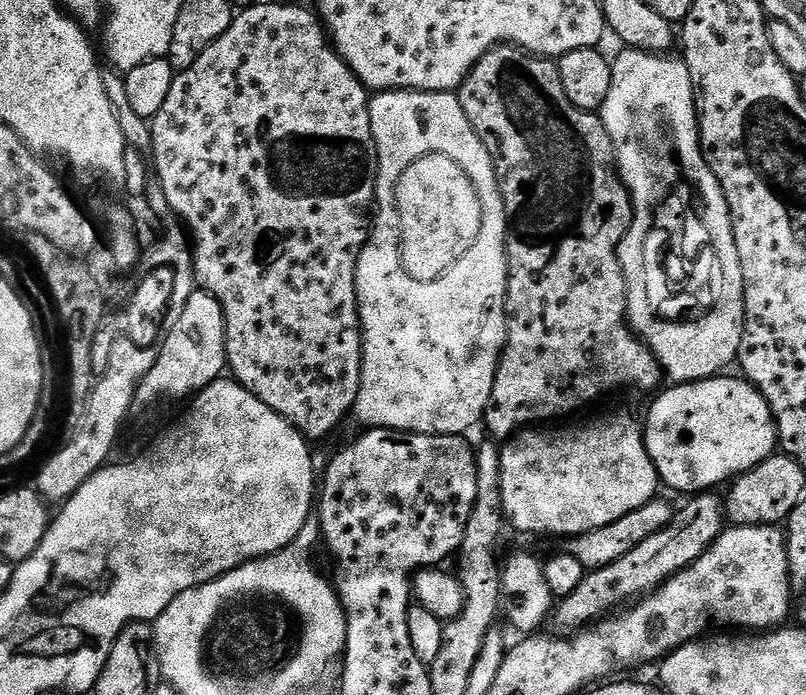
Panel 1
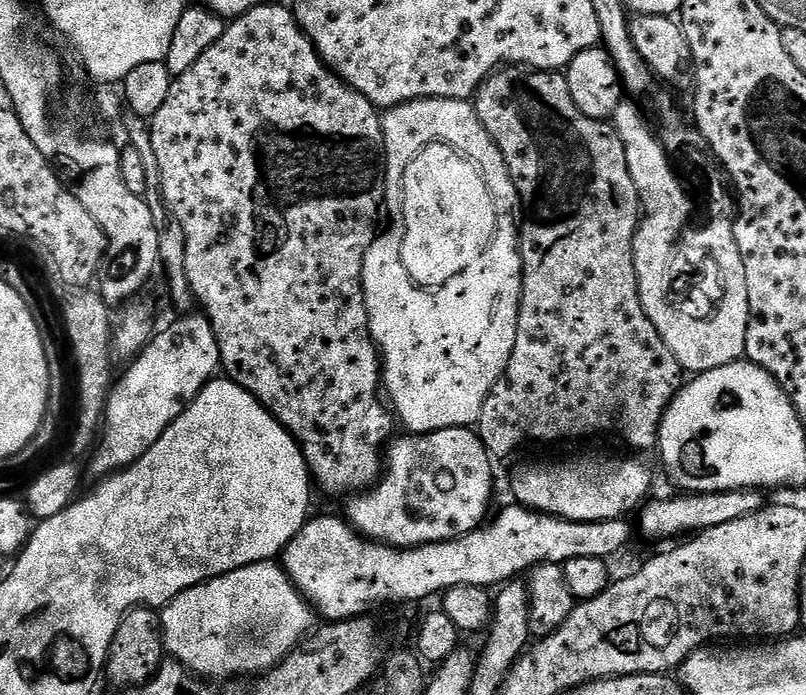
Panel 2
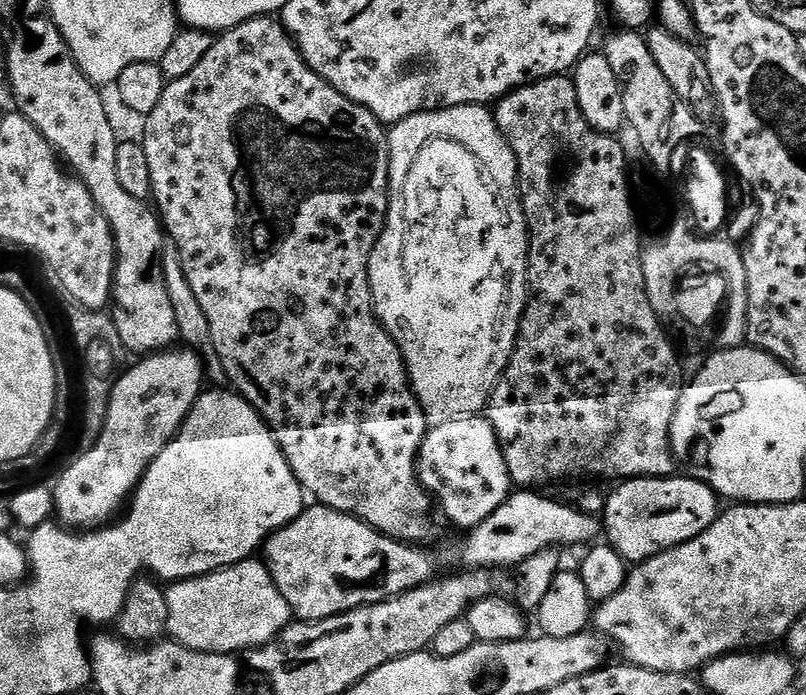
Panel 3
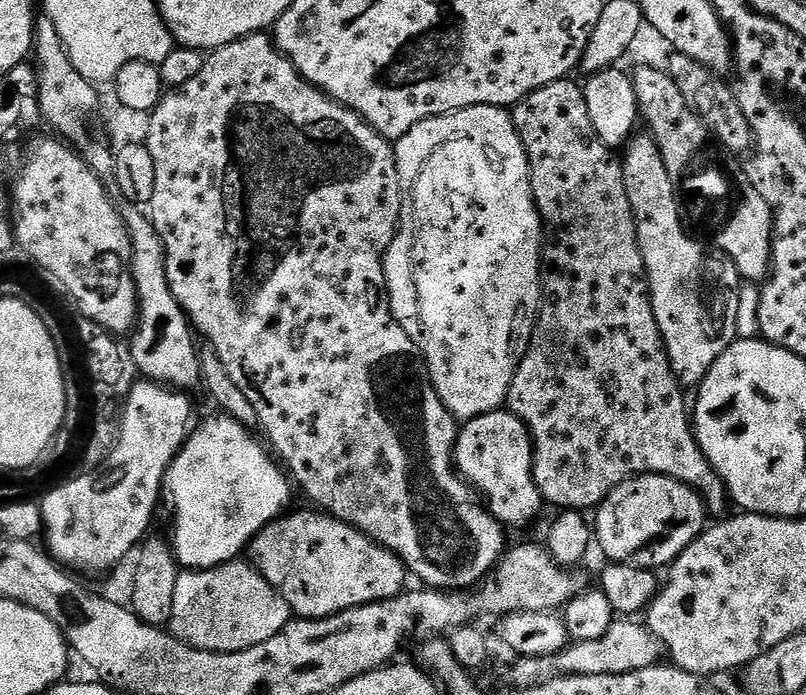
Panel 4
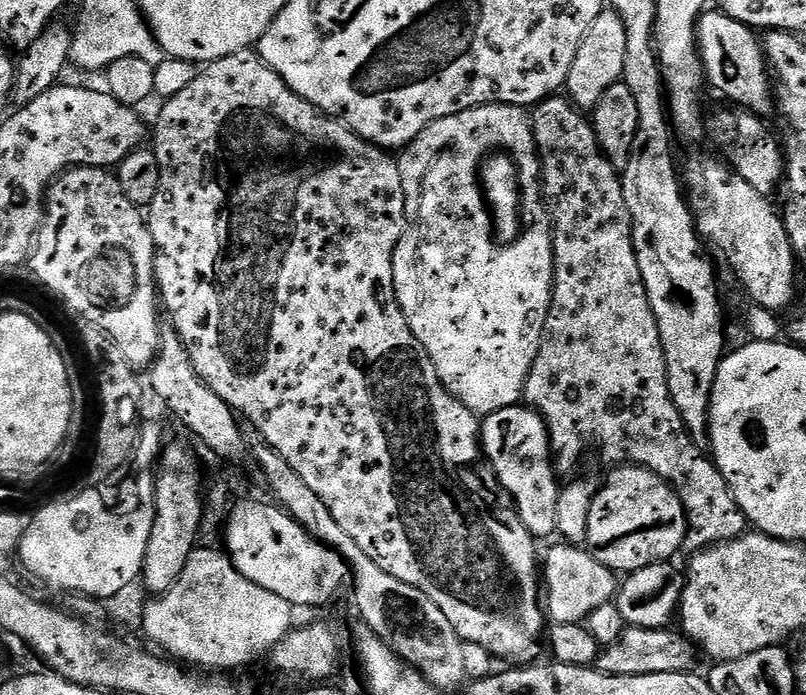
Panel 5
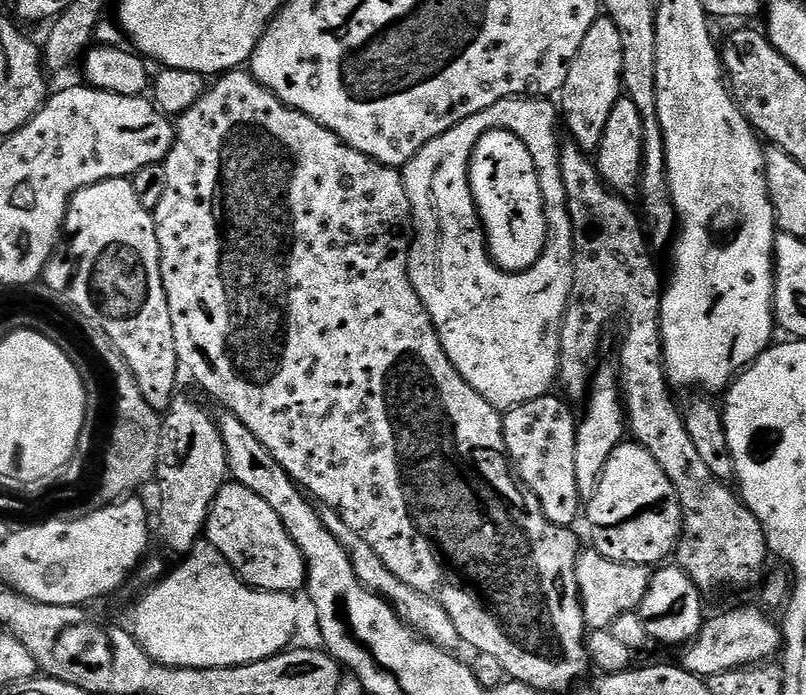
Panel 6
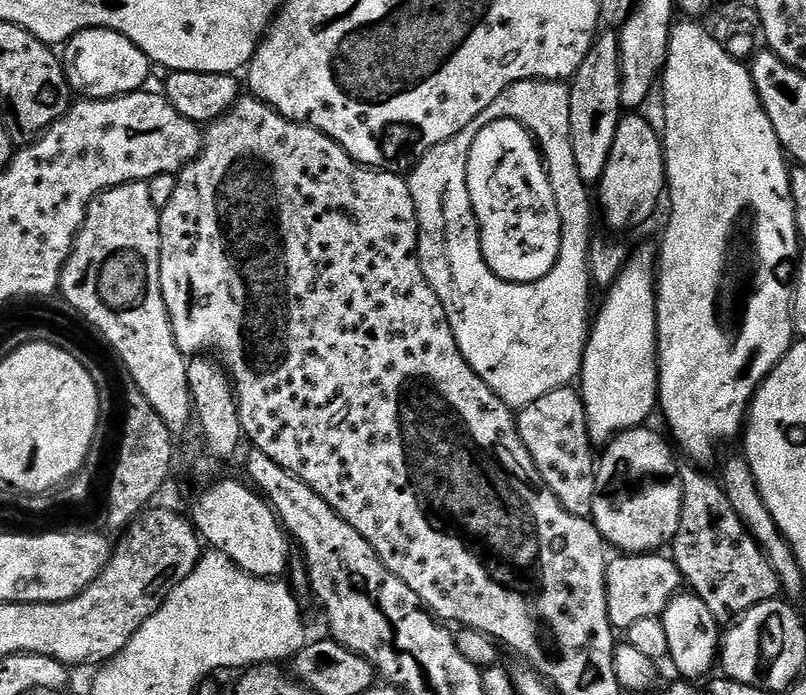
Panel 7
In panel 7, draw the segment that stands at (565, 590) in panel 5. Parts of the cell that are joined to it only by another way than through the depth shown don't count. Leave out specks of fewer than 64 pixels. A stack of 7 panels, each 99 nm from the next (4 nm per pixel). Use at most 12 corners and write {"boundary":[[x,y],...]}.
{"boundary":[[620,554],[604,574],[608,617],[663,617],[682,588],[671,555]]}

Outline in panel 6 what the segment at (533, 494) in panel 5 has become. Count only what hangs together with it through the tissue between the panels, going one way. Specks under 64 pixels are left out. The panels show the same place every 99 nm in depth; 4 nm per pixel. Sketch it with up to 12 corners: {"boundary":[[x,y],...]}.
{"boundary":[[556,394],[503,413],[515,475],[546,518],[582,516],[573,405]]}

